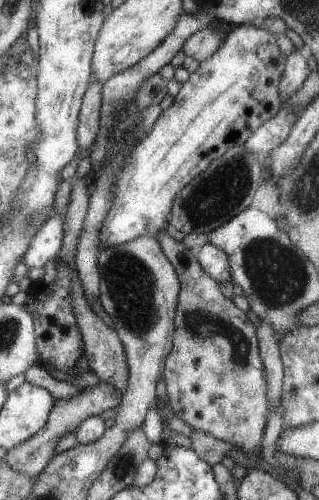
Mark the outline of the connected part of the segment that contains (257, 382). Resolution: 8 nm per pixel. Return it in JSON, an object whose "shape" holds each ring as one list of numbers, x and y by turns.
{"shape":[[165,230,155,237,159,240,163,253,175,268,180,281,172,348,166,357,162,375,166,381,169,406,174,414,188,423,193,430,232,444,247,453,249,457,262,458,258,452,262,447,262,437,268,419,267,378,260,356,256,327,231,298,223,295,219,283,203,271,197,257,197,248,187,248]]}

